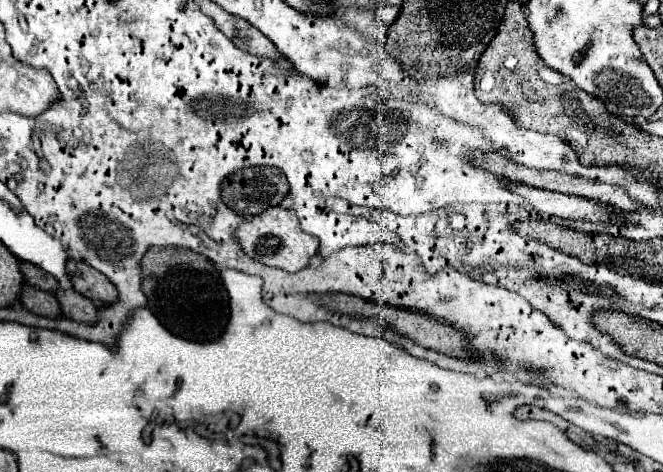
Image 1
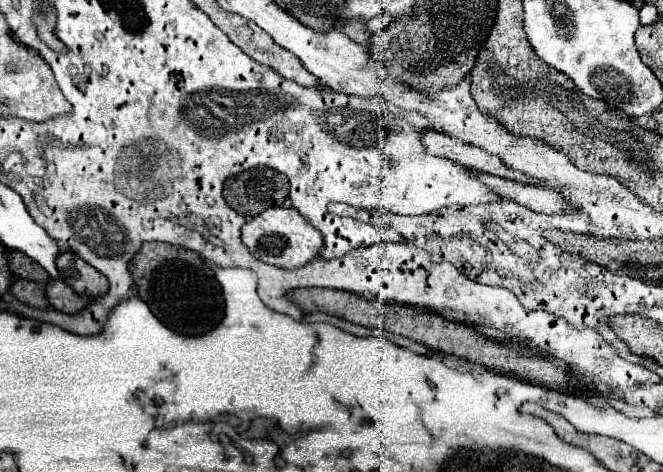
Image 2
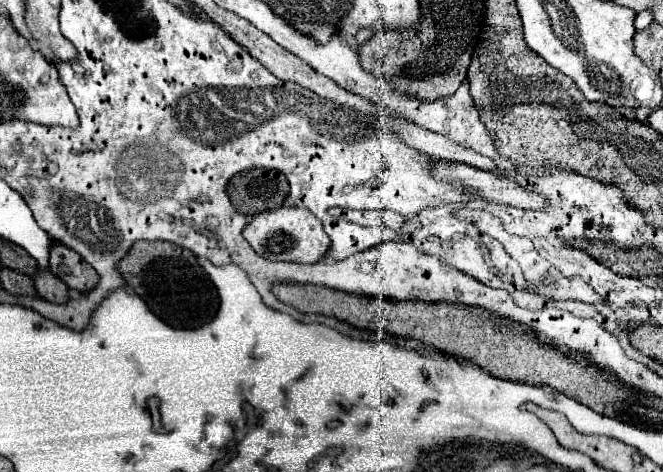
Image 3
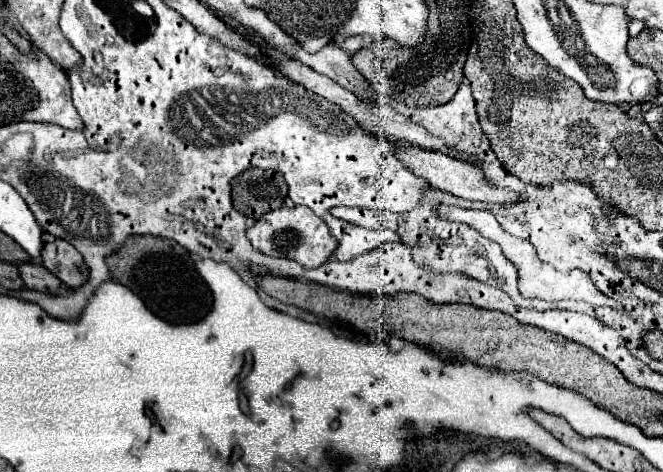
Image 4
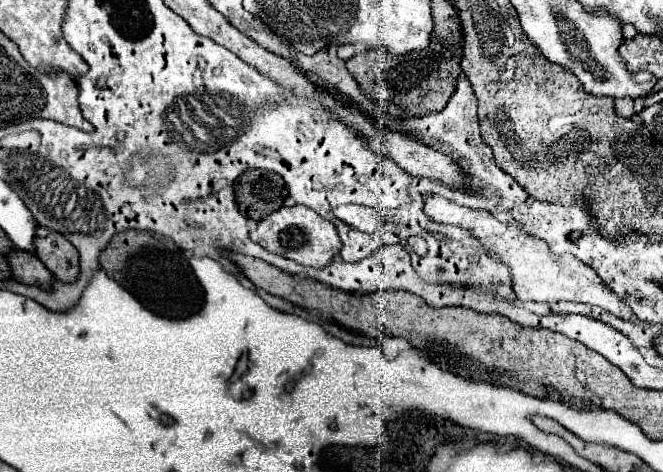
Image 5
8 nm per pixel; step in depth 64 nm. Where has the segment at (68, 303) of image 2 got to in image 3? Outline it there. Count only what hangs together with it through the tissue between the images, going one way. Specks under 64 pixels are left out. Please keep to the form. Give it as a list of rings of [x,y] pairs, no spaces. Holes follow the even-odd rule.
[[[38,270],[38,276],[32,276],[36,292],[50,300],[50,302],[66,302],[68,300],[68,286],[52,276],[48,270]]]

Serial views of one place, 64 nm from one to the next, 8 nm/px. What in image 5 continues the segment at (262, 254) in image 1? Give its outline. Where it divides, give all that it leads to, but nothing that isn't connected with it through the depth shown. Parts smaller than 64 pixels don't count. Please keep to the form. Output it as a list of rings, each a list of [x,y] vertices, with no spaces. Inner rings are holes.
[[[282,206],[280,210],[268,214],[264,220],[258,222],[258,228],[250,232],[250,238],[264,246],[266,250],[290,258],[298,264],[312,266],[312,268],[324,268],[328,266],[336,254],[342,250],[342,240],[336,232],[336,226],[328,220],[324,220],[320,214],[310,210],[308,206]]]

